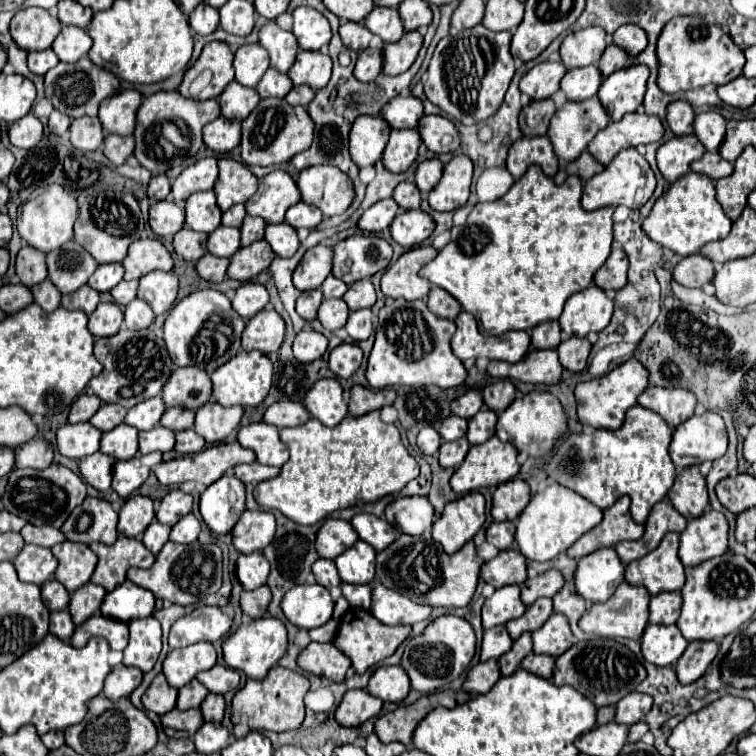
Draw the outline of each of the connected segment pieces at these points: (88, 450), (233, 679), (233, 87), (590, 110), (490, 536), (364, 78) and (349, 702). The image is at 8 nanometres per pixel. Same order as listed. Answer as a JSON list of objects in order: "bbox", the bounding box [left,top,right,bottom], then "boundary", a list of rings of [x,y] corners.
[{"bbox":[56,422,102,460],"boundary":[[[90,422],[82,424],[64,424],[56,432],[58,450],[62,456],[82,460],[94,452],[98,452],[102,432],[94,428]]]},{"bbox":[196,666,240,694],"boundary":[[[212,666],[210,670],[206,672],[200,672],[196,676],[210,692],[216,692],[216,694],[226,694],[230,690],[236,690],[238,684],[240,684],[240,676],[236,670],[232,668],[226,668],[226,666]]]},{"bbox":[218,80,260,120],"boundary":[[[234,80],[218,96],[218,102],[220,102],[224,118],[244,120],[258,106],[260,96],[254,88],[246,88]]]},{"bbox":[548,98,608,162],"boundary":[[[598,98],[566,102],[564,108],[554,114],[548,128],[548,138],[556,156],[564,162],[576,160],[586,150],[590,140],[608,126],[608,122],[608,112]]]},{"bbox":[486,520,514,550],"boundary":[[[506,520],[506,522],[494,522],[488,526],[486,530],[486,540],[490,544],[494,544],[498,550],[510,548],[514,542],[514,522]]]},{"bbox":[354,48,382,82],"boundary":[[[366,48],[360,52],[354,68],[354,76],[360,82],[370,82],[382,72],[382,52],[374,48]]]},{"bbox":[336,690,382,726],"boundary":[[[348,690],[336,708],[336,722],[340,726],[360,726],[368,718],[378,716],[382,700],[370,696],[366,690]]]}]

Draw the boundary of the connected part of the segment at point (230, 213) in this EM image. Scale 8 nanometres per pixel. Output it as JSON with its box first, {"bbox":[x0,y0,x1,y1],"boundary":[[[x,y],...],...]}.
{"bbox":[222,204,246,228],"boundary":[[[236,204],[236,206],[228,208],[226,212],[222,212],[222,224],[224,224],[224,226],[234,226],[234,228],[240,228],[240,226],[242,226],[244,216],[246,216],[244,204]]]}

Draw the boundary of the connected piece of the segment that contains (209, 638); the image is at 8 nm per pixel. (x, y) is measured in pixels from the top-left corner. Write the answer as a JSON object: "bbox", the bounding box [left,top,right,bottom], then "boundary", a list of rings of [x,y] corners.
{"bbox":[168,606,232,648],"boundary":[[[200,606],[180,618],[168,636],[170,648],[186,648],[196,642],[216,642],[228,636],[232,618],[216,606]]]}

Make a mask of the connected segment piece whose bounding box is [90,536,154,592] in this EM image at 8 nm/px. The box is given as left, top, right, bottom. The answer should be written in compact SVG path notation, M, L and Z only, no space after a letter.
M120 536L116 544L106 546L100 542L90 544L90 548L98 556L98 566L90 578L90 582L100 584L106 588L106 592L114 590L126 580L128 568L150 568L154 564L154 554L146 550L142 542L136 538Z

